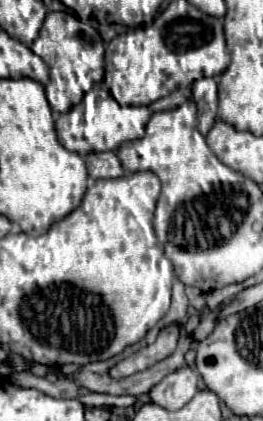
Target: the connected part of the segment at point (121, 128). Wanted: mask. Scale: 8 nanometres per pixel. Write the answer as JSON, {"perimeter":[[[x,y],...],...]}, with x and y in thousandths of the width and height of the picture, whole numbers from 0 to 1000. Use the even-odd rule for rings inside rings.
{"perimeter":[[[365,200],[342,219],[327,221],[327,233],[266,257],[259,266],[228,271],[213,285],[213,314],[221,333],[243,352],[297,361],[297,366],[342,366],[342,361],[403,361],[403,356],[441,356],[464,337],[494,337],[517,328],[548,323],[555,290],[570,280],[563,252],[479,252],[464,257],[411,219],[395,200]]]}

